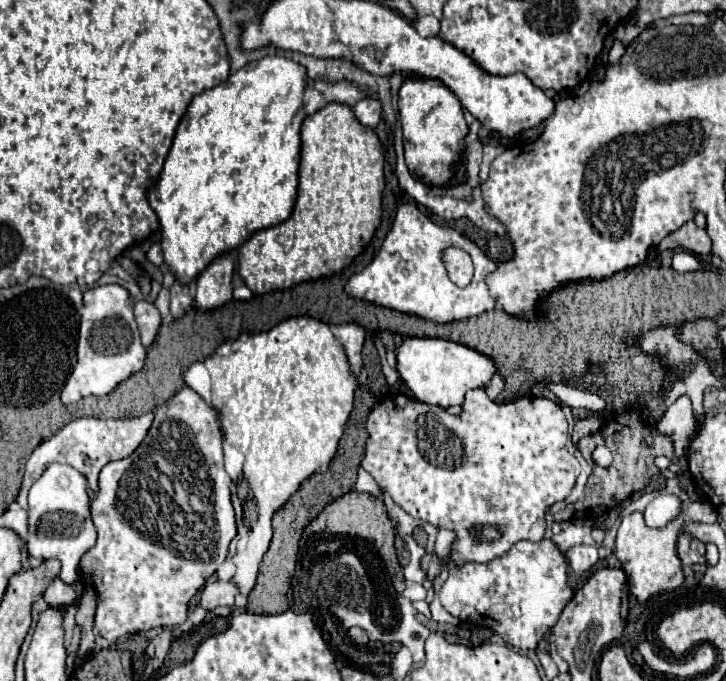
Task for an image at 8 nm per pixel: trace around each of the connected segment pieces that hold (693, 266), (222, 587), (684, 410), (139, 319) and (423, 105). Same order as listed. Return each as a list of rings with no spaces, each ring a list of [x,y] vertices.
[[[677,250],[675,256],[673,256],[673,268],[677,272],[691,272],[691,270],[699,270],[701,264],[699,264],[699,258],[693,252]]]
[[[207,582],[201,592],[201,606],[205,610],[215,610],[217,606],[233,606],[237,594],[237,586],[233,582]]]
[[[679,396],[663,414],[663,418],[657,422],[657,430],[671,436],[675,442],[675,456],[683,456],[689,440],[695,436],[697,420],[691,410],[689,396]]]
[[[139,300],[139,302],[135,302],[133,314],[135,314],[135,322],[137,322],[137,328],[139,328],[139,334],[141,334],[141,342],[143,342],[145,348],[149,348],[153,344],[155,336],[157,336],[159,324],[161,324],[159,310],[155,308],[153,302]]]
[[[409,74],[399,90],[399,118],[403,126],[405,162],[409,170],[427,184],[445,184],[453,174],[453,160],[465,162],[465,156],[461,156],[459,150],[465,150],[465,136],[469,128],[457,96],[441,80]]]

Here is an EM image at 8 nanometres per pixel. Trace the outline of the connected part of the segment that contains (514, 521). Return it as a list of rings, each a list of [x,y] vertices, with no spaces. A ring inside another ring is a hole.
[[[471,390],[463,404],[463,414],[453,416],[441,406],[389,396],[373,408],[365,428],[369,438],[361,466],[407,514],[431,522],[437,528],[455,530],[457,538],[451,544],[453,564],[465,564],[465,560],[485,564],[485,560],[505,554],[519,540],[541,540],[547,508],[569,496],[581,472],[581,464],[565,448],[565,414],[559,404],[547,398],[519,398],[509,404],[497,404],[485,396],[485,390]],[[475,526],[495,526],[501,530],[501,536],[495,544],[483,544],[473,532],[467,532]]]

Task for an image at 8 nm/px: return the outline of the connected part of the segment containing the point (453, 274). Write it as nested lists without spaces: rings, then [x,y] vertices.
[[[455,246],[443,250],[443,262],[445,262],[450,280],[453,280],[457,286],[465,288],[471,282],[473,262],[471,262],[471,256],[465,250],[455,248]]]

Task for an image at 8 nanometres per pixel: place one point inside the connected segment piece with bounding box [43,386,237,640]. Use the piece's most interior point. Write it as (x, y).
(152, 554)

